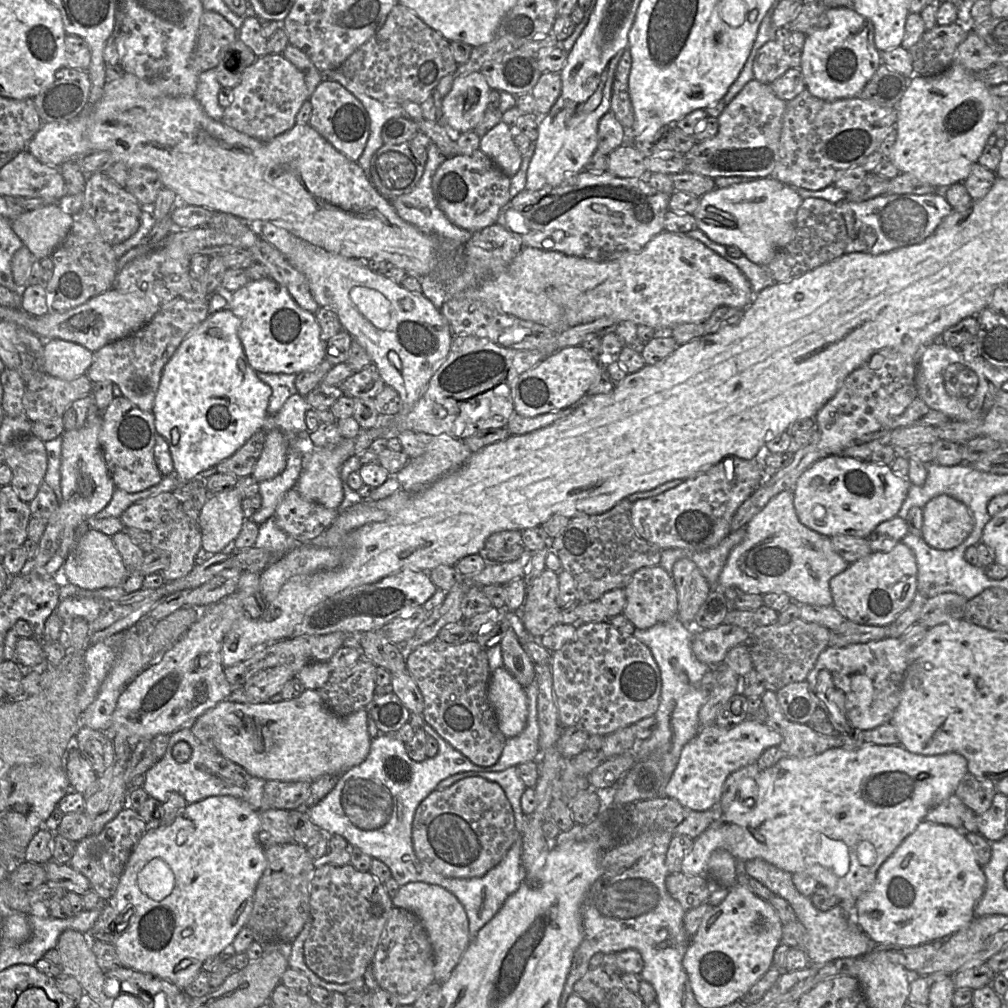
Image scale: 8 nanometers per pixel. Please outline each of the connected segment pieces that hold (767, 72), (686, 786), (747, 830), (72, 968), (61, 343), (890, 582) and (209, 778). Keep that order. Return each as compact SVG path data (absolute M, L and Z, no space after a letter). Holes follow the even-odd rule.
M776 39L765 43L754 59L754 79L771 84L790 69L790 57L787 49Z
M744 720L732 728L723 728L716 725L701 728L683 747L675 770L664 788L664 796L675 799L683 807L694 811L717 808L726 778L734 771L756 763L766 749L778 747L781 740L781 735L769 728L765 723L752 720Z
M901 744L897 745L863 745L857 749L831 748L823 753L810 757L789 757L784 756L775 765L764 770L760 770L753 779L756 785L756 799L753 807L746 807L745 796L740 789L736 798L729 806L726 813L718 813L714 821L693 840L693 845L685 855L681 872L688 876L705 875L709 858L713 851L724 849L728 851L736 860L748 861L752 859L763 859L770 864L789 872L806 873L817 880L819 886L825 886L838 899L839 905L857 923L857 902L867 892L869 892L876 881L877 873L882 864L895 852L900 844L911 835L918 825L925 820L928 812L937 805L944 802L955 792L964 777L969 773L967 759L958 753L946 753L941 755L920 755L909 752Z
M65 930L58 939L55 949L60 956L62 973L74 977L94 1001L95 995L103 994L112 997L114 1004L117 996L106 992L106 976L104 969L98 964L90 939L87 934L75 930Z
M62 339L45 340L43 372L63 380L73 380L87 374L93 361L93 352Z
M902 541L889 551L874 551L832 577L829 588L833 606L847 620L863 625L888 626L913 600L917 591L917 563Z
M183 727L169 735L169 743L164 756L158 760L144 775L143 788L148 795L164 804L172 792L180 793L188 804L195 803L211 796L226 795L231 789L239 789L245 784L264 790L266 781L252 776L242 766L223 757L218 751L212 751L203 745L193 734L191 727ZM178 742L186 742L191 746L192 754L185 763L177 762L173 755L173 747Z

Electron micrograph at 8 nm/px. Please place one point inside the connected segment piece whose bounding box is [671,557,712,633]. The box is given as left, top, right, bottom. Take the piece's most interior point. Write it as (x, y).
(692, 588)

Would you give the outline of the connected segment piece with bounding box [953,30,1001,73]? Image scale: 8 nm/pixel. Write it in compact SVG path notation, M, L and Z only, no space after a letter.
M968 31L966 39L958 46L954 62L970 72L978 73L998 63L1000 53L993 50L975 31Z

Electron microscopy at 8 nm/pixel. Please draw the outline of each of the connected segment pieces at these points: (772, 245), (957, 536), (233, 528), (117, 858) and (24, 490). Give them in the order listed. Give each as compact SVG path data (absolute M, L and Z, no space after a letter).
M772 177L750 179L726 188L715 188L699 199L699 205L693 213L696 228L711 241L726 247L737 247L752 263L766 266L776 252L794 237L796 213L803 201L794 188L798 187L783 184Z
M948 495L931 499L922 509L922 514L921 537L935 549L949 550L957 547L973 529L969 509Z
M238 488L211 495L197 520L201 532L201 549L216 554L234 542L241 531L244 516Z
M129 806L125 807L105 825L99 834L89 835L75 844L75 851L69 865L89 880L91 889L101 899L109 900L117 890L130 854L148 828L149 826L136 810Z
M32 434L20 437L5 445L4 456L12 471L10 485L28 504L36 496L47 470L44 442Z

